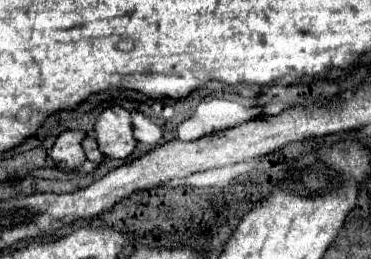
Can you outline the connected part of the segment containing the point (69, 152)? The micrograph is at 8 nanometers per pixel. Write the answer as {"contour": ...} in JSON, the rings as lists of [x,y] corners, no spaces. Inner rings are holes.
{"contour":[[[62,131],[56,137],[56,143],[52,147],[52,159],[58,163],[62,169],[74,169],[80,167],[86,161],[86,155],[80,147],[80,141],[86,133],[84,131]]]}

